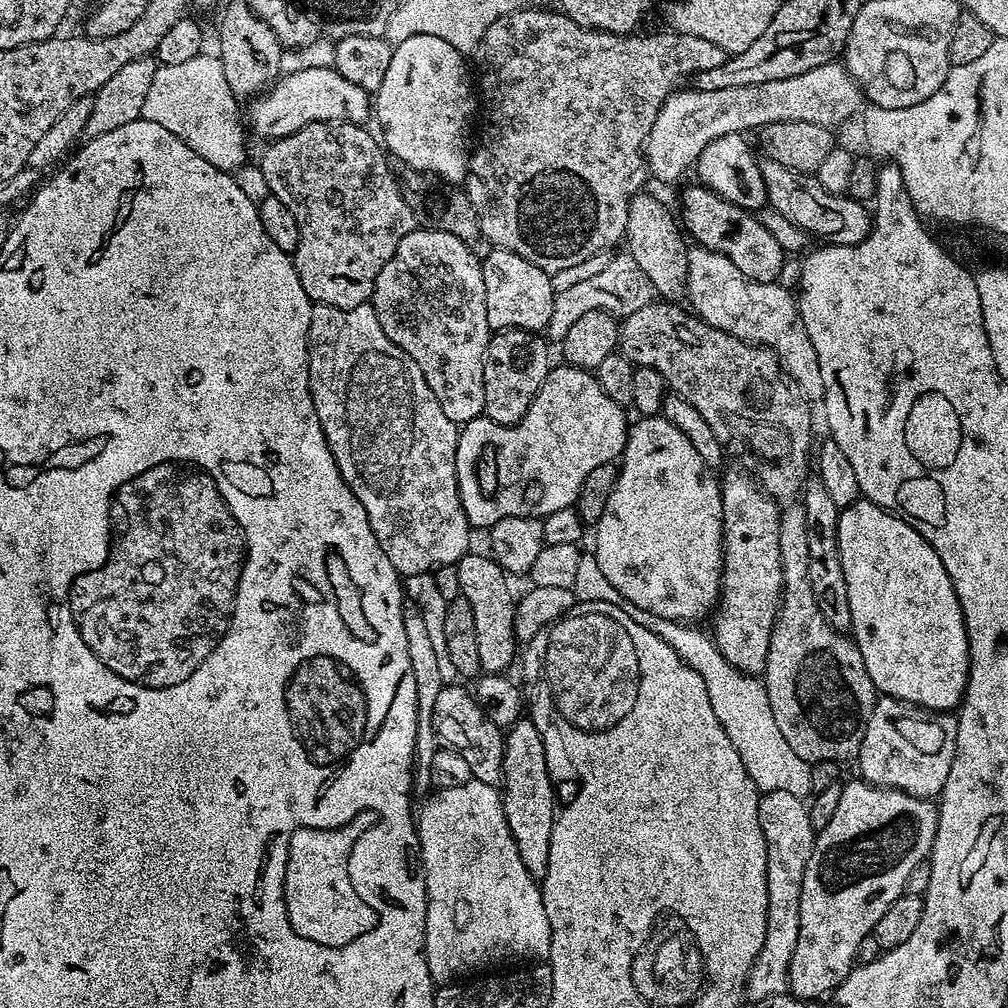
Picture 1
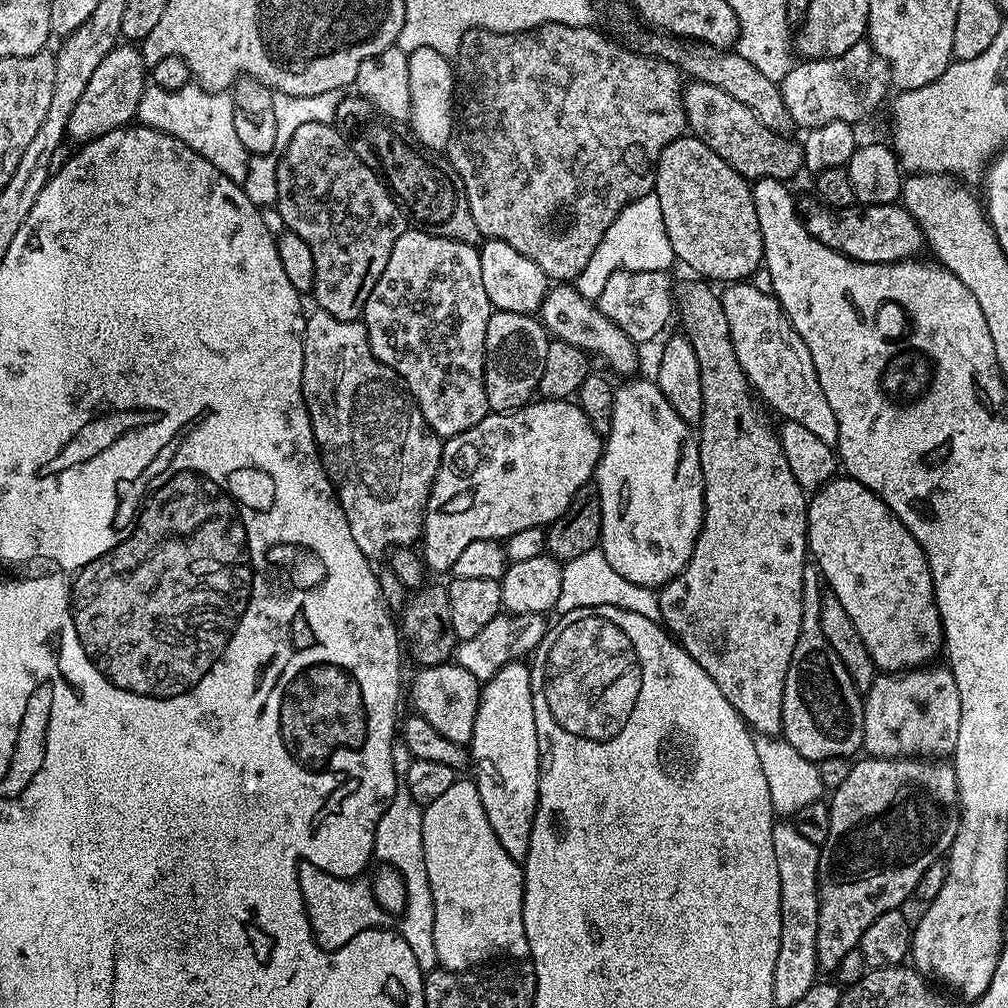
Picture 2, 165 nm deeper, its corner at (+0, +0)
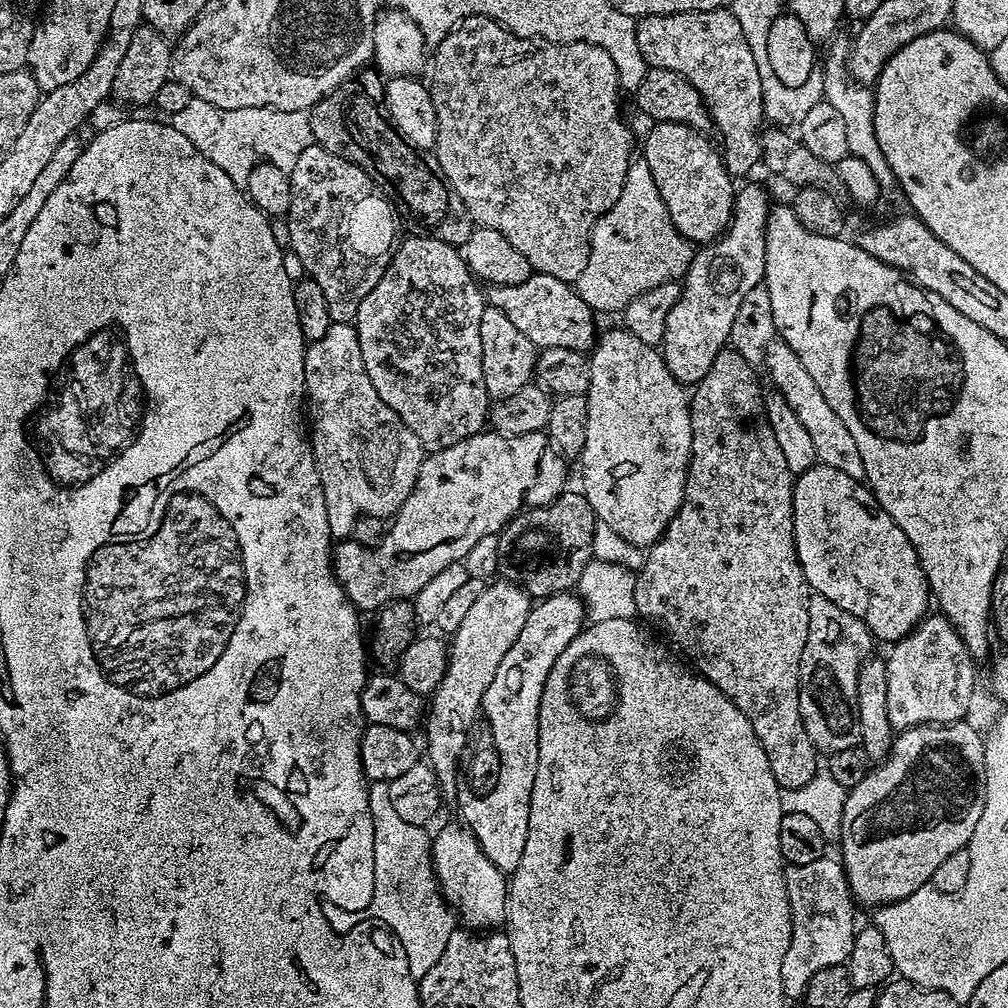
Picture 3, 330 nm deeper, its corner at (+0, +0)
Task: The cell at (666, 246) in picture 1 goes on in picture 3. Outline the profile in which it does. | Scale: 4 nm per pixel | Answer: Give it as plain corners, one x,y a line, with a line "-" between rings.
725,350
714,358
714,366
710,366
710,374
702,378
691,389
690,430
692,431
692,457
688,463
688,481
684,487
684,501
680,503
680,510
676,517
668,524
664,535
647,549
644,564
636,576
636,616
645,625
653,624
666,639
669,645
677,644
689,656
691,667
705,680
711,682
723,696
727,696
750,722
762,750
766,750
766,762
770,762
770,770
779,782
781,789
806,786
810,778
814,778
818,771
816,759
818,753
814,742
806,734
806,726
802,722
800,713
800,663
802,662
802,646
806,646
806,634
810,626
808,613
808,597
810,589
808,580
800,565
796,553
796,539
794,538
794,518
792,517
792,486
794,474
790,466
786,466
786,458
782,449
774,439
774,430
770,430
770,422
766,418
764,409
765,389
760,389
760,380
756,377
757,369
742,355
733,350

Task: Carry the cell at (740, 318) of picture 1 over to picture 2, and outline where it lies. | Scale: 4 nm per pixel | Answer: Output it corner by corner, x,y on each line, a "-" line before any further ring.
732,282
725,288
728,289
722,292
720,301
726,310
726,322
730,322
734,354
738,354
738,362
755,395
780,418
798,422
815,437
822,438
822,442
835,445
838,418
834,418
834,410
830,410
826,394
822,394
814,358
810,358
806,342
802,342
775,296
756,289
752,282

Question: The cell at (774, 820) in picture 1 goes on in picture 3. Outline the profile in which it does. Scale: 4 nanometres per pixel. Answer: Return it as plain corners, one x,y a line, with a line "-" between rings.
825,854
818,862
806,862
806,866
787,865
784,877
792,911
792,941
786,958
782,958
782,990
789,1001
799,1001
818,970
847,961
858,931
858,905
852,899
843,863
831,860
831,855

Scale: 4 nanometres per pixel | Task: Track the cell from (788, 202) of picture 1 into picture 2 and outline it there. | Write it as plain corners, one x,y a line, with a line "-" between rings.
899,203
838,208
831,215
832,224
824,220
820,224
820,229
815,229
816,239
832,247
835,252
841,252
844,256
849,256
850,259
858,262
896,264
900,260
919,257
920,247
923,249
926,244
923,230

